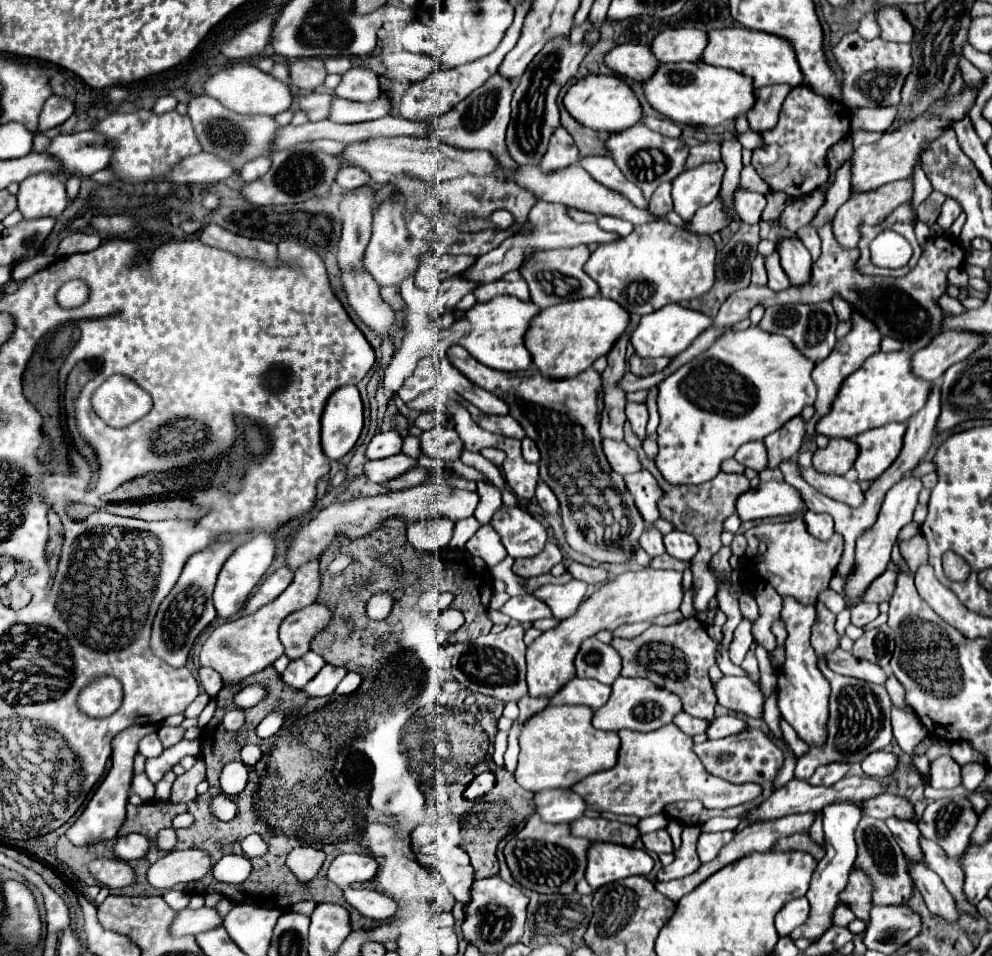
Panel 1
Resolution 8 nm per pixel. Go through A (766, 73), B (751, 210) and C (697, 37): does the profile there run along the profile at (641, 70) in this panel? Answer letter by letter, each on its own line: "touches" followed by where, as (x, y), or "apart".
A: apart
B: apart
C: touches (653, 54)

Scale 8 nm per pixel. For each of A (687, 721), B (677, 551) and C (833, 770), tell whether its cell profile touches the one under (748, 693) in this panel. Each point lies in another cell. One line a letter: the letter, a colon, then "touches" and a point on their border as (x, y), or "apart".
A: apart
B: apart
C: apart

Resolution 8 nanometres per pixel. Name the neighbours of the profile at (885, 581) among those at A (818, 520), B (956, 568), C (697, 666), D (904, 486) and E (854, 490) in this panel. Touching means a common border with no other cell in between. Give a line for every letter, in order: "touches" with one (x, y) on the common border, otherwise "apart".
A: apart
B: apart
C: apart
D: touches (872, 581)
E: apart

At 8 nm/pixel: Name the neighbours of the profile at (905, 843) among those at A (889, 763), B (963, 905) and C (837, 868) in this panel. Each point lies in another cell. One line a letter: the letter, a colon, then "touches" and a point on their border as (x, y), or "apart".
A: apart
B: touches (920, 849)
C: apart

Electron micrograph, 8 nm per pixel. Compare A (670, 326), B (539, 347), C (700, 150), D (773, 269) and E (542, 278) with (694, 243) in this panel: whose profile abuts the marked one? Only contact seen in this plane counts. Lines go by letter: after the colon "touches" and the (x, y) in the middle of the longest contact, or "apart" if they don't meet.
A: touches (659, 308)
B: touches (616, 302)
C: apart
D: apart
E: touches (590, 275)

